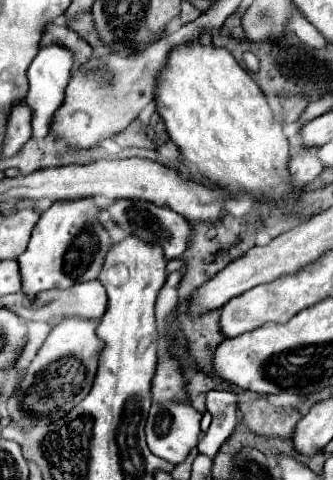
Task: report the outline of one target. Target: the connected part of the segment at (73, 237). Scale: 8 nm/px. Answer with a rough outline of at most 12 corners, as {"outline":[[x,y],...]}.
{"outline":[[91,197],[55,201],[17,259],[27,297],[97,279],[111,247]]}

